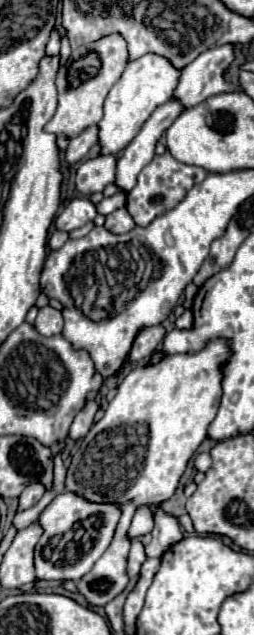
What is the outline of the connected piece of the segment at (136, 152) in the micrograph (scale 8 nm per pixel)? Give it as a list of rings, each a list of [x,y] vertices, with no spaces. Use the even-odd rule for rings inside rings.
[[[172,97],[146,119],[140,133],[130,141],[130,145],[122,151],[118,159],[118,169],[116,169],[118,187],[122,187],[126,193],[134,187],[138,173],[150,163],[150,159],[154,159],[154,147],[158,139],[184,109],[186,107],[182,107],[182,103],[178,103],[178,99]]]

